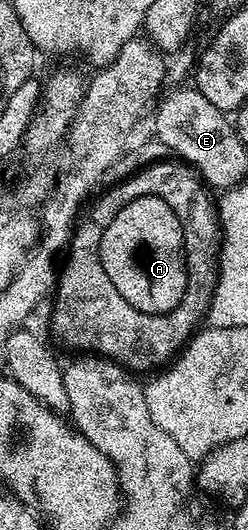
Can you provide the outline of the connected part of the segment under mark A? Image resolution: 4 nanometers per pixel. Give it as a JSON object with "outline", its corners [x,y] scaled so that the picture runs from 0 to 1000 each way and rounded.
{"outline":[[[617,368],[556,372],[488,394],[460,417],[415,423],[415,430],[403,491],[460,545],[573,591],[681,594],[758,543],[734,425],[702,409],[702,394]]]}

